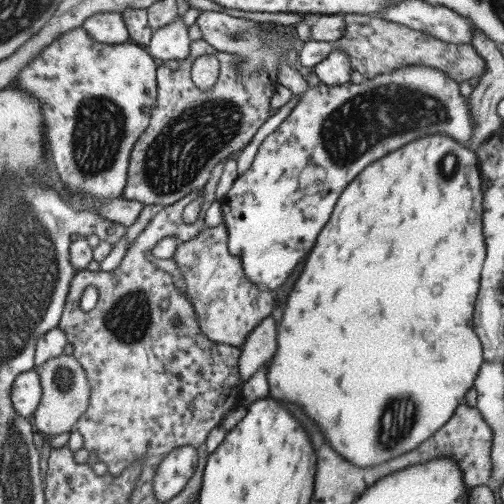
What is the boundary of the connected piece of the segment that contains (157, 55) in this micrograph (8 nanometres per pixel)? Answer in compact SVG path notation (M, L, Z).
M177 16L171 24L154 29L144 49L158 63L163 60L179 61L187 58L190 41L187 37L187 26L184 25L181 16Z

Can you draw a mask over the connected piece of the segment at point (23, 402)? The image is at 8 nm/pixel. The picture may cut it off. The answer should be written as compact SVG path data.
M35 368L17 374L13 379L11 389L9 389L11 406L21 418L28 419L29 416L32 416L41 395L39 376Z

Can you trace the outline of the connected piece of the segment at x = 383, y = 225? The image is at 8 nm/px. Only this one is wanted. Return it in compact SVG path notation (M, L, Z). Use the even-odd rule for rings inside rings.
M429 133L409 141L368 164L341 191L330 219L319 232L303 269L287 296L283 318L277 326L275 352L268 362L266 372L268 394L273 399L295 402L297 406L301 406L303 412L317 422L324 441L331 445L331 449L353 462L355 466L375 466L377 462L389 460L419 446L419 442L423 443L431 433L439 430L439 427L449 420L455 407L463 402L465 392L473 386L474 378L483 362L482 348L472 327L473 303L476 300L486 253L481 224L482 201L483 188L476 153L467 149L465 143L458 143L443 133ZM383 416L387 416L391 424L383 424Z

